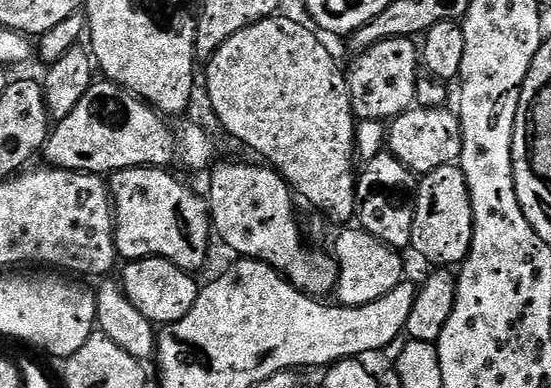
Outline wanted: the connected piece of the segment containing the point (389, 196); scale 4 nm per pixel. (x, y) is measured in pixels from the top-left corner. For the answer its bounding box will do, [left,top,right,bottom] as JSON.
[356,151,418,249]

